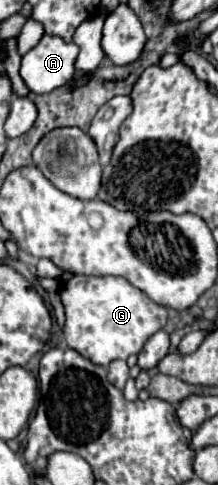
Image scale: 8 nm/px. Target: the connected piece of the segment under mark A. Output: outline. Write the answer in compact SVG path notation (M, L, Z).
M44 35L40 43L22 57L20 75L32 93L50 93L74 77L78 45Z

